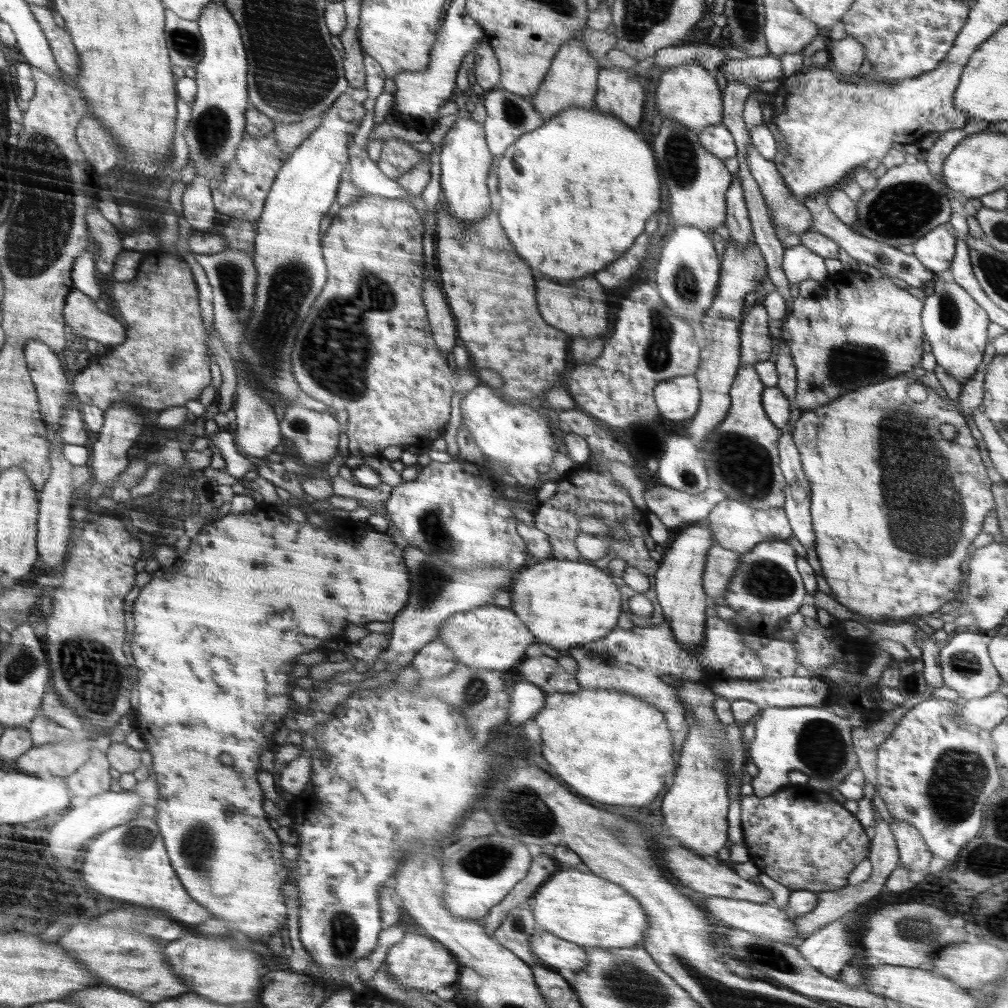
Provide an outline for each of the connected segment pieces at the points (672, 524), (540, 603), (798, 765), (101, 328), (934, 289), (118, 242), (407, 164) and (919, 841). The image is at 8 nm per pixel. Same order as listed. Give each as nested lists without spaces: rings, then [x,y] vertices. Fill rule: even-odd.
[[[664,484],[645,489],[643,497],[647,510],[652,511],[670,531],[679,530],[687,522],[703,522],[714,506],[728,499],[717,487],[710,486],[703,494],[692,496]]]
[[[550,558],[520,570],[512,588],[512,609],[524,626],[532,628],[536,642],[552,648],[570,648],[606,637],[618,627],[623,597],[608,571],[582,560]]]
[[[830,705],[818,708],[817,706],[790,706],[790,708],[770,707],[763,709],[753,721],[755,726],[754,740],[746,742],[749,761],[758,767],[758,775],[751,781],[753,794],[759,797],[770,796],[782,788],[790,785],[790,771],[800,770],[810,779],[823,782],[830,791],[838,786],[852,772],[858,762],[858,756],[852,748],[850,730],[854,728],[848,719],[838,718]]]
[[[80,289],[71,292],[67,300],[65,311],[67,322],[78,336],[84,335],[92,340],[99,340],[102,344],[110,346],[120,346],[128,340],[128,328],[124,327],[122,322],[117,321],[114,315],[103,312],[96,306],[96,300],[85,297]]]
[[[949,272],[933,274],[933,280],[928,287],[929,292],[923,307],[924,336],[932,347],[937,366],[941,366],[958,382],[967,383],[982,362],[986,348],[986,328],[988,316],[986,311],[954,280],[949,278]]]
[[[98,208],[88,212],[88,222],[93,238],[100,246],[99,259],[96,261],[98,273],[109,276],[116,268],[118,256],[124,252],[124,231],[112,224]]]
[[[388,139],[384,141],[384,148],[376,164],[387,178],[396,181],[416,167],[418,163],[422,163],[422,160],[424,156],[418,150],[404,144],[404,141]]]
[[[894,819],[895,823],[890,823],[889,827],[892,829],[897,842],[899,866],[914,872],[919,870],[926,872],[933,854],[927,848],[922,833],[905,820]]]

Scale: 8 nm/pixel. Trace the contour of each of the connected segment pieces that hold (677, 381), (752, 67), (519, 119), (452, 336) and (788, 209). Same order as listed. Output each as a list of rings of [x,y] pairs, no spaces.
[[[694,375],[663,380],[654,390],[660,415],[670,420],[691,420],[702,402],[702,390]]]
[[[768,53],[766,56],[746,59],[728,59],[717,71],[722,70],[727,82],[739,80],[745,82],[751,90],[767,88],[778,83],[782,76],[780,57]]]
[[[491,89],[485,92],[481,99],[487,112],[483,129],[487,132],[488,149],[494,158],[500,158],[522,134],[538,128],[544,122],[528,101],[530,96],[524,98],[506,89]]]
[[[426,275],[426,281],[423,284],[424,302],[427,307],[427,316],[431,317],[431,325],[435,331],[436,344],[440,344],[440,352],[446,354],[452,353],[452,348],[459,342],[456,342],[456,326],[454,326],[454,317],[452,316],[447,298],[440,289],[436,281]]]
[[[750,145],[750,147],[746,149],[746,164],[748,164],[752,178],[754,178],[754,181],[758,184],[759,189],[763,194],[767,211],[770,211],[771,222],[777,226],[775,235],[782,240],[789,234],[801,234],[801,232],[809,230],[812,224],[812,216],[810,216],[808,208],[806,208],[805,204],[800,204],[800,202],[796,200],[797,196],[794,196],[790,192],[788,185],[782,180],[780,172],[778,172],[778,169],[773,162],[764,159],[762,154],[756,151],[756,147]]]

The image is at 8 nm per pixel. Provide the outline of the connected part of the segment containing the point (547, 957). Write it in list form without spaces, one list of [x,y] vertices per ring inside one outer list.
[[[536,932],[536,936],[532,938],[531,948],[536,950],[536,958],[554,968],[570,968],[576,972],[588,964],[584,948],[570,944],[550,932]]]

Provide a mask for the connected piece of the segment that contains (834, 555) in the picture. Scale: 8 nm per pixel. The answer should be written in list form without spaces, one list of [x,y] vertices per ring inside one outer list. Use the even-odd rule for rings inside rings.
[[[903,373],[894,378],[887,378],[884,382],[868,385],[862,390],[847,392],[830,404],[802,412],[791,434],[799,450],[804,474],[812,488],[812,524],[816,524],[814,549],[821,567],[824,568],[823,576],[830,586],[833,598],[854,612],[856,618],[862,620],[870,618],[870,622],[880,623],[888,620],[888,624],[890,622],[897,624],[900,618],[912,620],[914,614],[920,614],[918,616],[920,618],[930,616],[932,612],[940,610],[946,602],[954,600],[954,598],[948,598],[948,594],[958,592],[960,588],[960,580],[962,580],[960,564],[966,558],[970,558],[968,546],[980,534],[988,512],[994,510],[995,500],[992,500],[992,492],[990,492],[990,484],[994,483],[988,482],[984,462],[980,460],[976,440],[970,436],[964,416],[956,409],[956,405],[949,404],[948,401],[942,399],[931,387],[926,387],[928,396],[923,402],[910,399],[906,392],[908,384],[913,382],[918,382],[917,373]],[[942,424],[955,426],[958,437],[944,439],[938,429]]]

